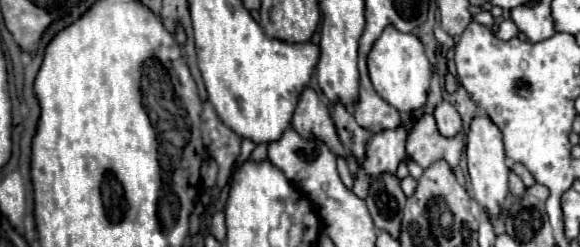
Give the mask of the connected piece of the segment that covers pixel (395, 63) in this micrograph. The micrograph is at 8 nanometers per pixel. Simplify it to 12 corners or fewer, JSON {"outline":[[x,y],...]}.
{"outline":[[387,27],[367,57],[381,99],[421,109],[433,67],[413,33]]}

